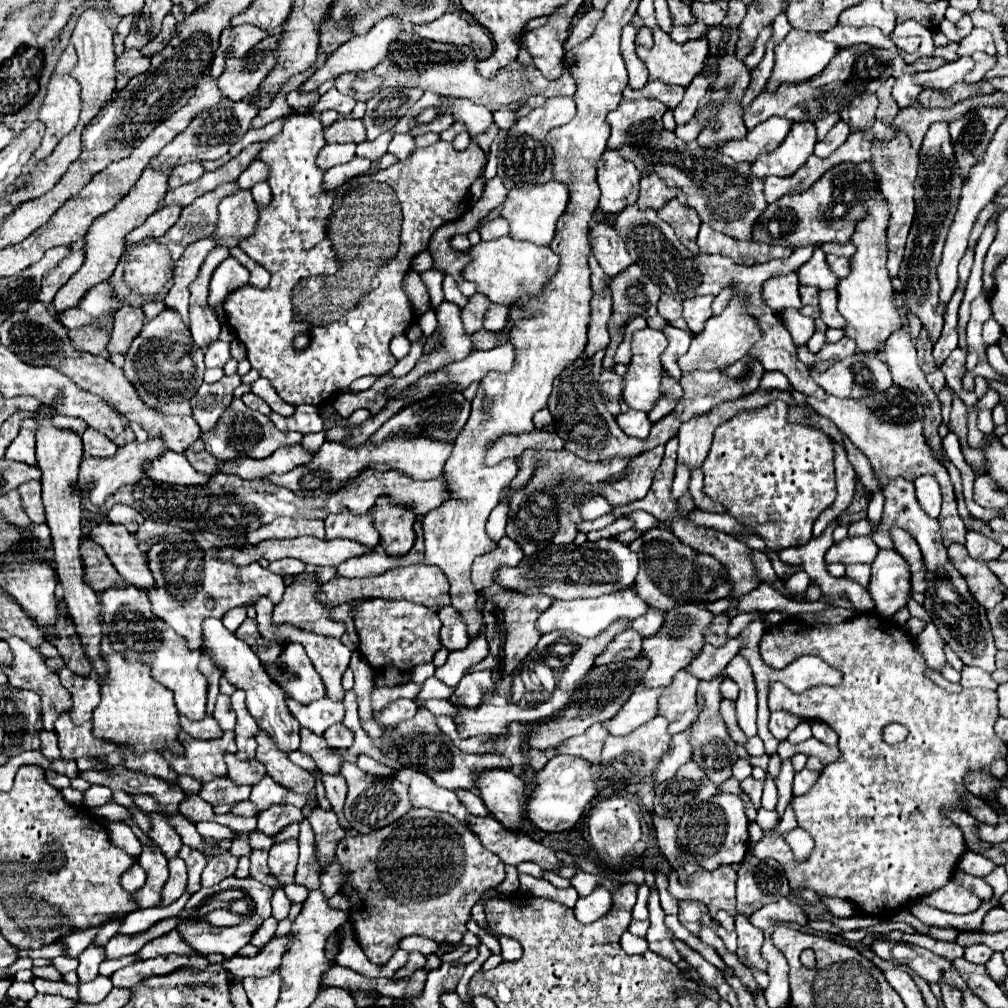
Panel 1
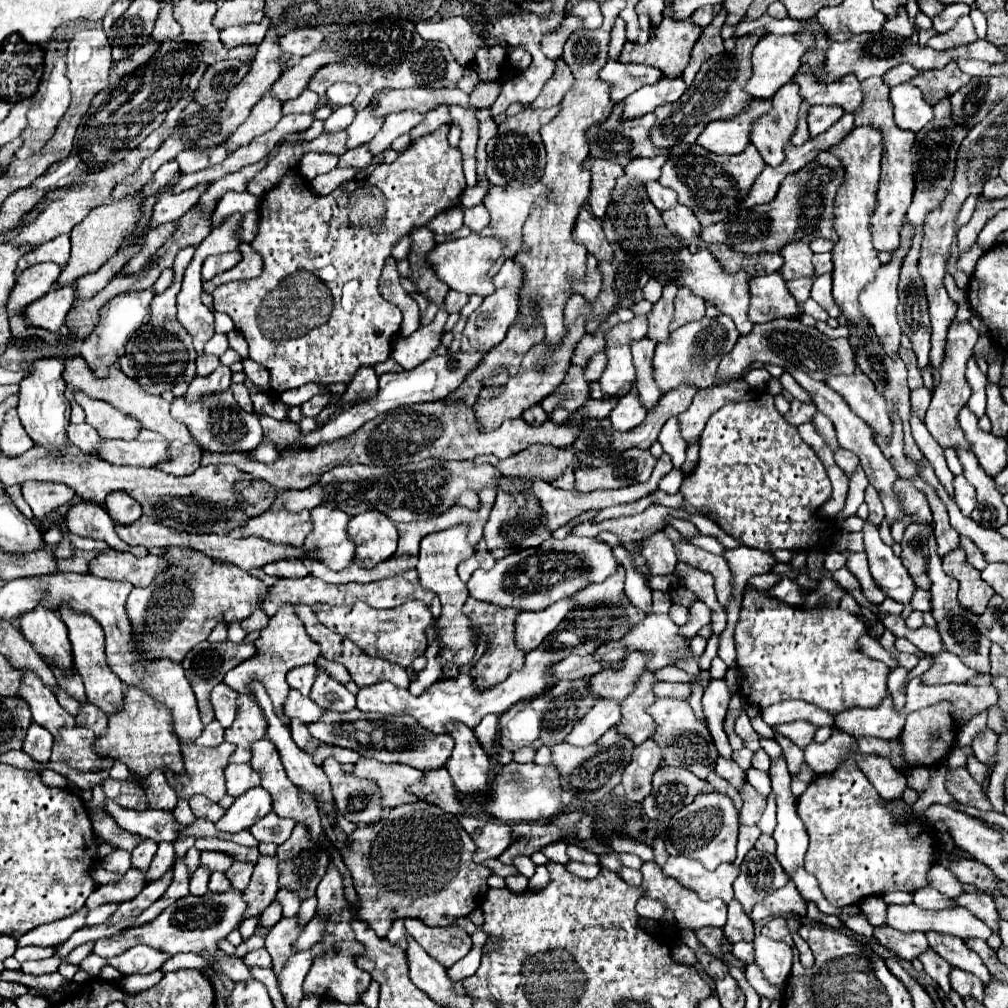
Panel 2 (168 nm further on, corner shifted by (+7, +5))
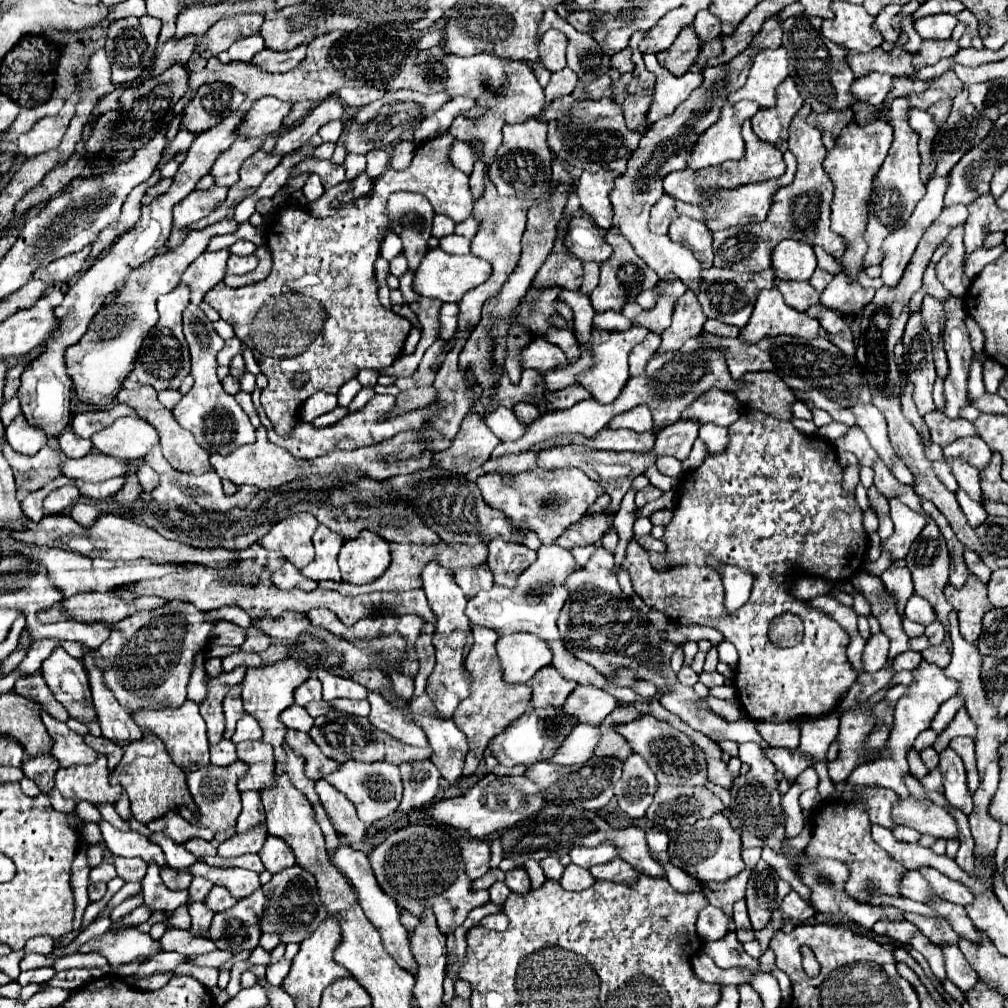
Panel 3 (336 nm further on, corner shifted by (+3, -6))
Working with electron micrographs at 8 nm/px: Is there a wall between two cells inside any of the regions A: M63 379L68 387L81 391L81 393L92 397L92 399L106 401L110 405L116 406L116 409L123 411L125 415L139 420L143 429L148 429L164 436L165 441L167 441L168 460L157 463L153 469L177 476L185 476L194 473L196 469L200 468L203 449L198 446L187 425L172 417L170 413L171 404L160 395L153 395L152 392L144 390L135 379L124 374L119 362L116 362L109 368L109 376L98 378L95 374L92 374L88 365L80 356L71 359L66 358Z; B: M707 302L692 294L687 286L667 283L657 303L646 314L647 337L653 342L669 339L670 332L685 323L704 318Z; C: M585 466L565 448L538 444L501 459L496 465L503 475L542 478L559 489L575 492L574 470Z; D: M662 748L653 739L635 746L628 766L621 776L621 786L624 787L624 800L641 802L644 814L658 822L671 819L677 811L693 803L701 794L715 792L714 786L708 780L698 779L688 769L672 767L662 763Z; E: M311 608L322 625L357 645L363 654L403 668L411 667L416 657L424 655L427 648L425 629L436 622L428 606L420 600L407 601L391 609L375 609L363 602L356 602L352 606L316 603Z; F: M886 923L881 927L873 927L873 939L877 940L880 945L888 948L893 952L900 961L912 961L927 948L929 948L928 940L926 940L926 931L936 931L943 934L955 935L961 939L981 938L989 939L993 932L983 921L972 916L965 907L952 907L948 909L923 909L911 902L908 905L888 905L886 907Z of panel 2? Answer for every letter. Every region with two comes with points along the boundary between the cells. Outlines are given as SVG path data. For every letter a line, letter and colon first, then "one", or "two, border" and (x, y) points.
A: two, border (167, 442), (178, 439), (185, 443), (196, 443)
B: two, border (679, 286), (673, 300), (674, 309), (669, 323), (671, 330)
C: two, border (574, 469), (571, 466), (567, 466), (549, 481)
D: two, border (662, 763), (654, 772), (651, 781), (651, 791), (642, 802)
E: one
F: two, border (887, 925), (904, 932), (920, 930), (924, 933)

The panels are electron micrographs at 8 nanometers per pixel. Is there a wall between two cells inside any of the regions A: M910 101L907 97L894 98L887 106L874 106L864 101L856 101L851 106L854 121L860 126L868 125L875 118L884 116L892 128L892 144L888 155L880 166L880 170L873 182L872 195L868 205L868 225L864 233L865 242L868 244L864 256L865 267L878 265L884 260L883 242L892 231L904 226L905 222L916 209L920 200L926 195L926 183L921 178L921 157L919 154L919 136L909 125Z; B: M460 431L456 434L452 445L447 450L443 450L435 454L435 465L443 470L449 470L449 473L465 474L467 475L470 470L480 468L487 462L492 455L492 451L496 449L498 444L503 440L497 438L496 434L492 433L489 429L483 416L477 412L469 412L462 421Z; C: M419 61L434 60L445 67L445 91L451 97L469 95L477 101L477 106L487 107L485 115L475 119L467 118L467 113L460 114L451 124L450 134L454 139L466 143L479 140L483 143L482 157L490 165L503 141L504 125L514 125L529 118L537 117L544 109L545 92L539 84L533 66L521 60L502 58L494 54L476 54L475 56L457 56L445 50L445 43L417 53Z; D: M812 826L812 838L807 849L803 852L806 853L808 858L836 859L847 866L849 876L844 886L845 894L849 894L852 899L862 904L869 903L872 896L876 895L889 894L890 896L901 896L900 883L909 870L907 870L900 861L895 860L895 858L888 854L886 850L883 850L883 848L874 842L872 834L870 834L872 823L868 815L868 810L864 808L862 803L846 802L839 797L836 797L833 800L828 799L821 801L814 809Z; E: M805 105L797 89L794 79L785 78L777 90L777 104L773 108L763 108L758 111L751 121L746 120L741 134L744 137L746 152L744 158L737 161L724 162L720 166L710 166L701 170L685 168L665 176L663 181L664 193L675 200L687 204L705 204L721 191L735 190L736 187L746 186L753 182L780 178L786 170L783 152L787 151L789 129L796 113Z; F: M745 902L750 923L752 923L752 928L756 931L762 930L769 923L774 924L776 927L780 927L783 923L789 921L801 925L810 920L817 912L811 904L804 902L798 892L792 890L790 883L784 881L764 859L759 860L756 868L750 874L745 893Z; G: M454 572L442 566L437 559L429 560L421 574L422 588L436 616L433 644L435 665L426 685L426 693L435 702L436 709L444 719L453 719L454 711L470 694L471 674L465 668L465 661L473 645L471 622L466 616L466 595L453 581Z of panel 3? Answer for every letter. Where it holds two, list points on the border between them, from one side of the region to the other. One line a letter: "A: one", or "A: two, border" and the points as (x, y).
A: one
B: one
C: one
D: one
E: two, border (751, 121), (751, 129), (761, 139), (771, 143), (782, 152)
F: two, border (791, 889), (770, 915), (771, 922)
G: one

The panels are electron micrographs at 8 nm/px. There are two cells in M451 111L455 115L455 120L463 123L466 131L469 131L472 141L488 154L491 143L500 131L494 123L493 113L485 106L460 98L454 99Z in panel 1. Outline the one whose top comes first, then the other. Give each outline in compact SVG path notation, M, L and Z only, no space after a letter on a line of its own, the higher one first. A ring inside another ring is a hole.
M454 99L451 111L455 115L455 120L464 124L472 139L487 133L494 124L492 112L485 106L474 104L467 99Z
M494 123L492 124L491 129L487 130L487 133L483 133L477 138L473 138L472 141L477 143L478 146L481 147L485 152L485 154L488 154L492 145L491 143L494 141L494 138L496 138L499 131L500 129Z

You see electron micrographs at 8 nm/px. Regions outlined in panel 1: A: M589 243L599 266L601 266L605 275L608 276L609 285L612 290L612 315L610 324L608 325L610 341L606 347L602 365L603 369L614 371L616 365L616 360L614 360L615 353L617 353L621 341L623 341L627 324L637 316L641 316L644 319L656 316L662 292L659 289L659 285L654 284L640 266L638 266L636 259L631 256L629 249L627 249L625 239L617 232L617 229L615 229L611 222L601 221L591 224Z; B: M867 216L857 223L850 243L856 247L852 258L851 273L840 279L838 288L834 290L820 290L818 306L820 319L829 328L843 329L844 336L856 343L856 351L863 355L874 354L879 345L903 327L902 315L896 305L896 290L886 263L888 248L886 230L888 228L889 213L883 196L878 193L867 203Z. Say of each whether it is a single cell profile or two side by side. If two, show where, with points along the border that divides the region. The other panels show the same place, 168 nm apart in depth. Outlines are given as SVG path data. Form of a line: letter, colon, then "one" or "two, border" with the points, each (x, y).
A: two, border (636, 263), (633, 263), (609, 279)
B: two, border (836, 289), (837, 310), (844, 321), (843, 328)

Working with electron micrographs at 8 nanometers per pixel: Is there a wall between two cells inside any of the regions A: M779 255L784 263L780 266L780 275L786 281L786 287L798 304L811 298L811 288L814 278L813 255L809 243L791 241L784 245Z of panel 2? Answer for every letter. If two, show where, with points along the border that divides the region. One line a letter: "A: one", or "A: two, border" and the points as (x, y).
A: two, border (813, 277), (807, 275), (797, 276), (786, 282)

